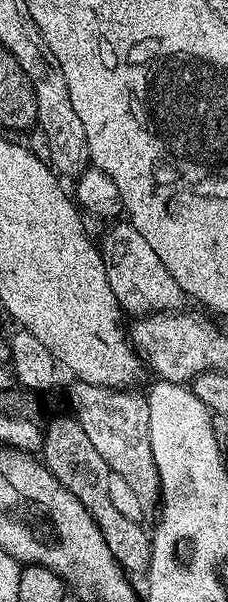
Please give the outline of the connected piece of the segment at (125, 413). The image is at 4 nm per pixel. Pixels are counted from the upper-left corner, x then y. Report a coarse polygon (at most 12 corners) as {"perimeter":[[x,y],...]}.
{"perimeter":[[79,379],[75,419],[141,507],[160,499],[143,392]]}

